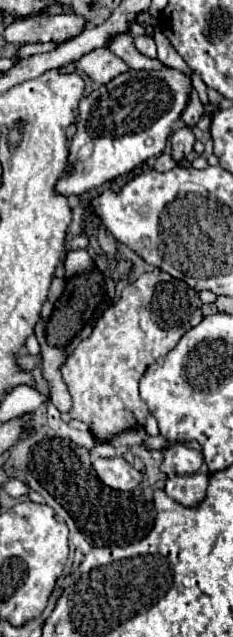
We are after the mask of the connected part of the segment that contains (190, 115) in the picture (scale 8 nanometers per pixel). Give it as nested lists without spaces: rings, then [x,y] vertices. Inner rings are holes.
[[[192,91],[192,99],[190,99],[188,107],[184,109],[184,115],[182,115],[182,119],[184,119],[184,123],[186,123],[186,125],[194,127],[194,125],[198,123],[198,119],[200,119],[204,113],[212,115],[214,111],[216,111],[216,107],[214,107],[214,105],[208,105],[208,107],[204,107],[204,105],[200,103],[200,99],[198,99],[196,91]]]

